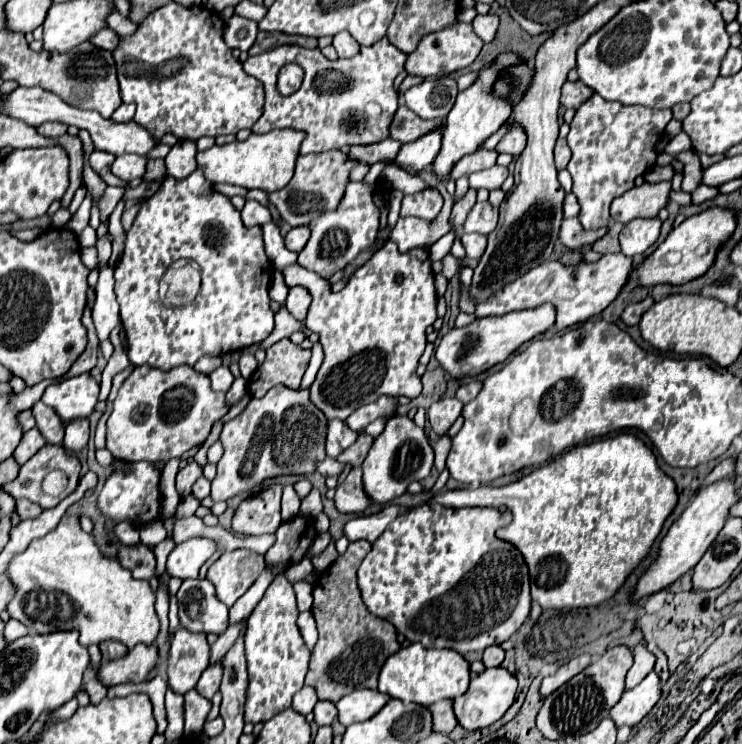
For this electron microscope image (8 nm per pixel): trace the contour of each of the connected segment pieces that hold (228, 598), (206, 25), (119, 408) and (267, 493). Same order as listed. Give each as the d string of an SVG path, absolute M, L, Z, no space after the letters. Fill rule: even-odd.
M239 548L233 552L223 552L217 562L211 564L207 578L215 584L219 600L231 606L239 596L243 596L249 586L259 578L265 568L261 554Z
M171 2L155 10L133 36L121 38L119 48L113 52L117 64L117 76L121 86L123 102L135 102L135 122L149 128L149 132L161 140L165 132L173 132L177 138L197 140L201 136L221 136L237 134L241 128L251 128L253 118L263 114L265 88L263 84L243 72L239 60L233 58L231 48L223 42L223 18L201 6L185 8Z
M183 364L171 370L137 366L127 376L107 420L107 450L123 462L167 462L203 442L215 420L227 414L225 394L211 388L209 376Z
M273 484L255 498L241 502L233 516L233 530L243 530L247 536L273 534L281 520L281 490L283 486Z

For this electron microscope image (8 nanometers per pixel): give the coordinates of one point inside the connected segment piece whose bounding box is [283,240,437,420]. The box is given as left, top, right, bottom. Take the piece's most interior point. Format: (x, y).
(373, 331)

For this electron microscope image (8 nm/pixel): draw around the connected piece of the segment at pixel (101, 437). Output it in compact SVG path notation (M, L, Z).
M111 402L107 404L107 412L101 416L101 420L97 424L97 430L95 430L95 446L97 448L105 448L105 420L109 416L109 412L111 412Z

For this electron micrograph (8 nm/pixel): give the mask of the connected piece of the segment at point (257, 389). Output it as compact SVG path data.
M289 338L275 342L271 348L267 348L265 362L249 378L249 386L247 386L249 394L265 396L267 390L277 384L299 388L309 358L311 358L311 350L293 344Z

